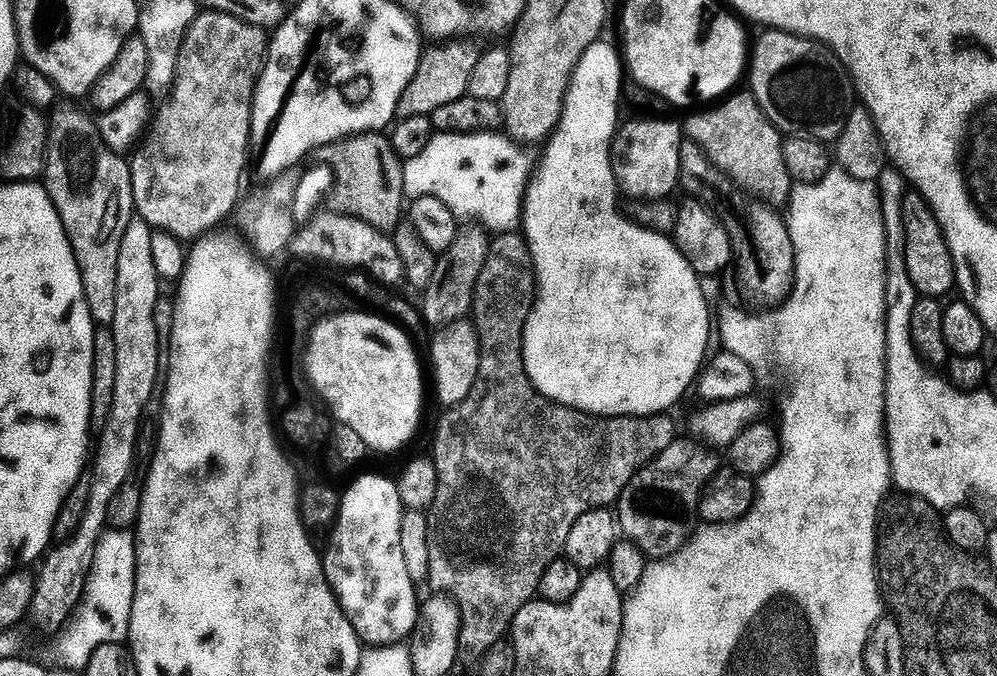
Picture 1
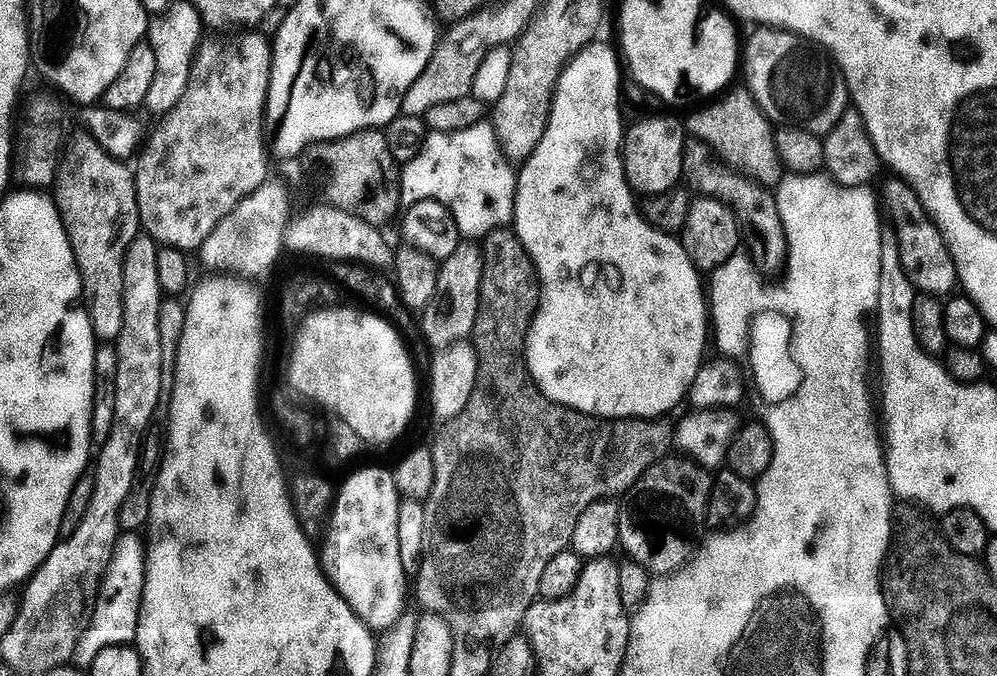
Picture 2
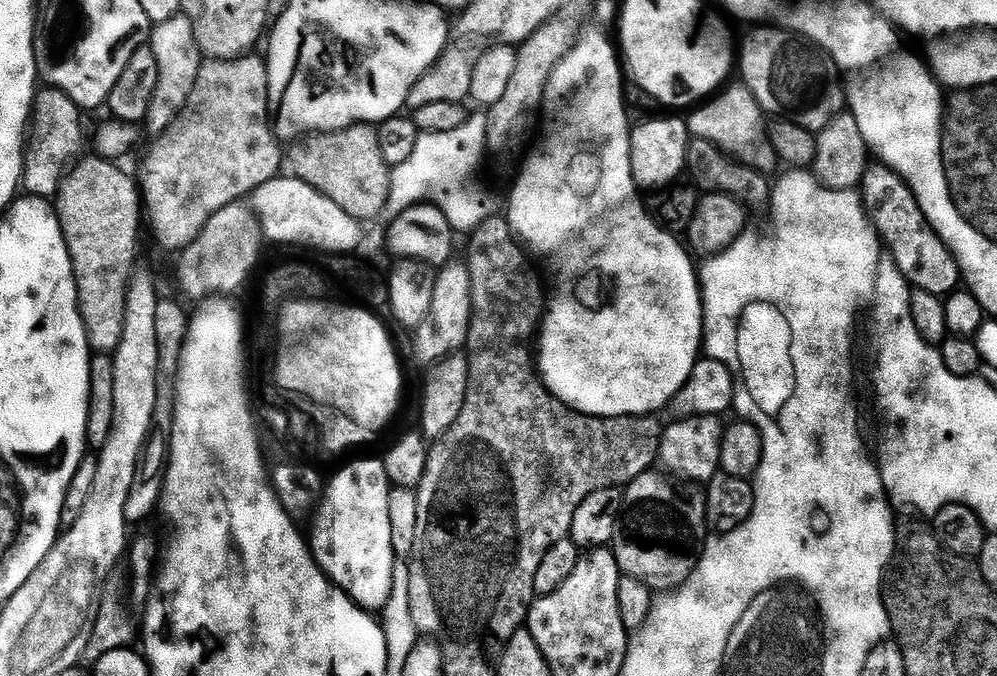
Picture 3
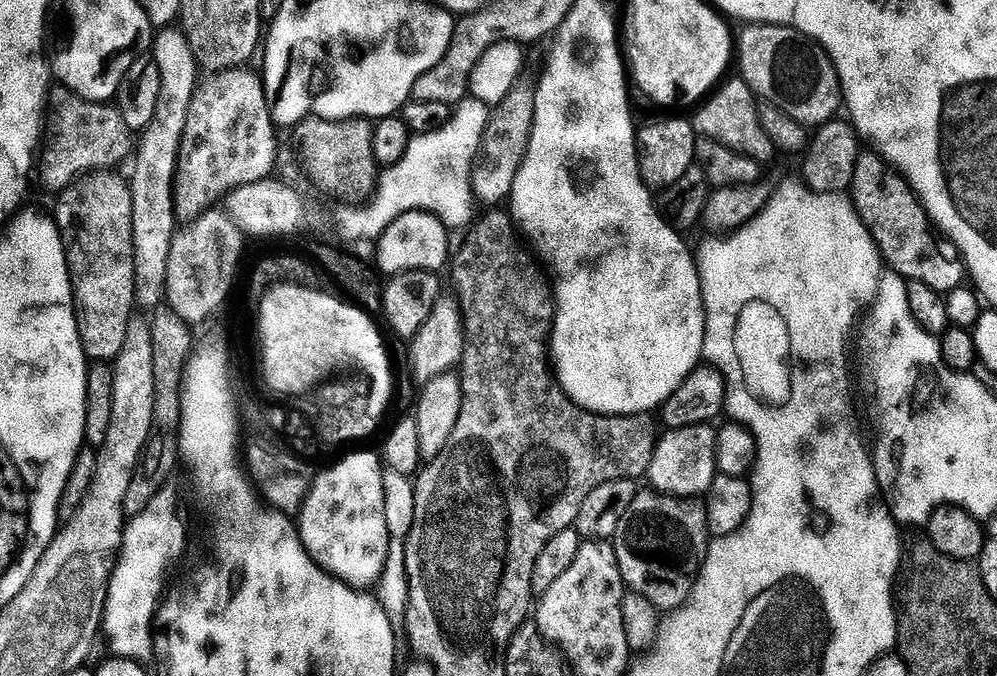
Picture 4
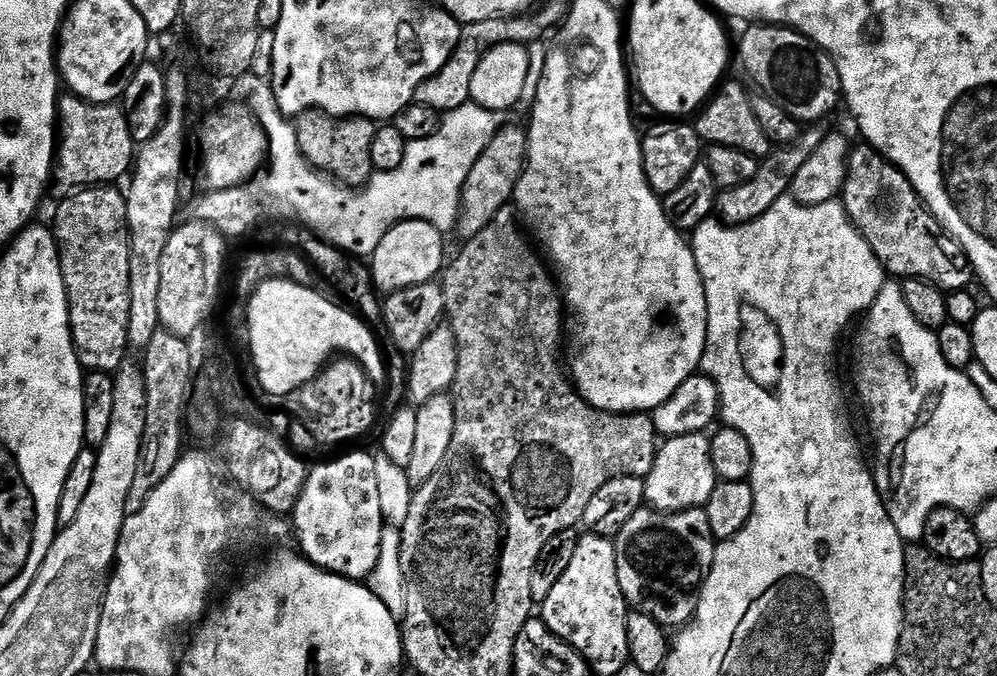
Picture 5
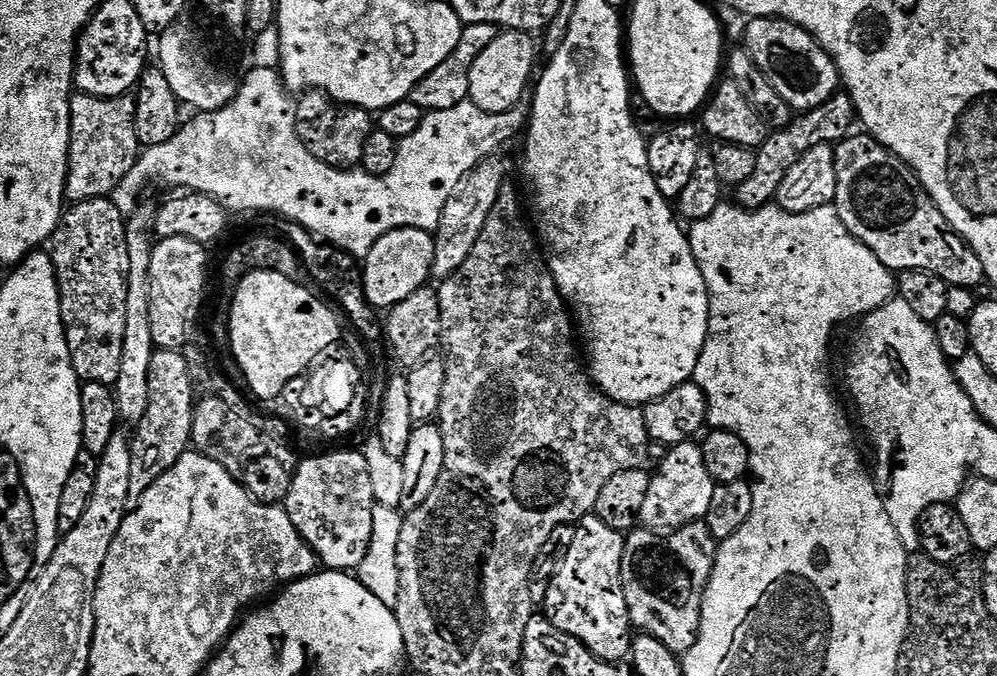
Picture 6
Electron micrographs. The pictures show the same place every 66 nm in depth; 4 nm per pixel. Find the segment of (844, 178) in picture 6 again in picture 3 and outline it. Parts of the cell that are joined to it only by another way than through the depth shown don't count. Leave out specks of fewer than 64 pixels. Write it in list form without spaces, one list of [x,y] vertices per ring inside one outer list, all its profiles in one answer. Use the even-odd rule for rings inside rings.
[[[879,162],[869,166],[864,171],[862,199],[872,227],[913,289],[941,298],[957,291],[962,277],[956,260],[942,238],[930,227],[908,183],[897,172]]]

